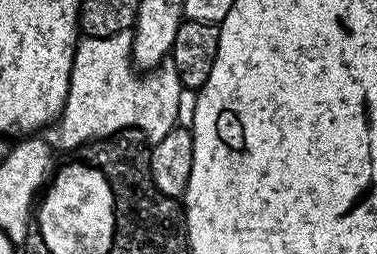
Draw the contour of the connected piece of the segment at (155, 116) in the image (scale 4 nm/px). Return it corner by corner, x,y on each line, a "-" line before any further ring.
131,30
104,38
83,36
79,40
74,51
68,97
58,118
62,127
58,137
60,141
56,139
56,131
52,131
52,135
44,135
45,139
52,139
62,147
70,147
80,143
88,135
100,135
130,125
139,129
151,144
156,144
179,124
184,88
174,65
164,63
145,72
144,77
136,75
138,73
133,66
132,43

